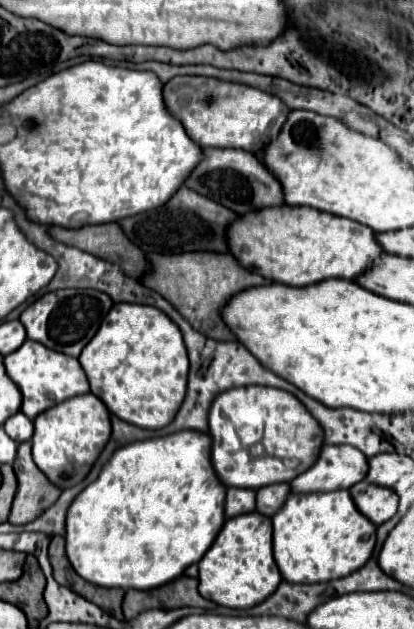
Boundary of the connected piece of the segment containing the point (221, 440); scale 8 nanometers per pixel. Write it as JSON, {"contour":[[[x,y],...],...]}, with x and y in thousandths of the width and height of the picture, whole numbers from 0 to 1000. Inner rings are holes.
{"contour":[[[582,614],[529,626],[505,655],[505,687],[514,693],[514,744],[543,773],[568,776],[635,776],[664,766],[703,766],[746,747],[771,728],[780,709],[780,684],[746,652],[708,630],[674,617],[645,614]]]}

